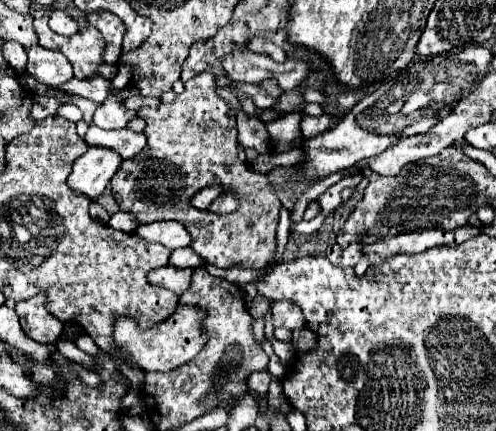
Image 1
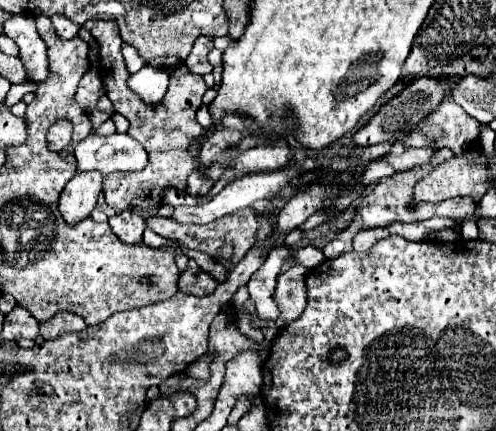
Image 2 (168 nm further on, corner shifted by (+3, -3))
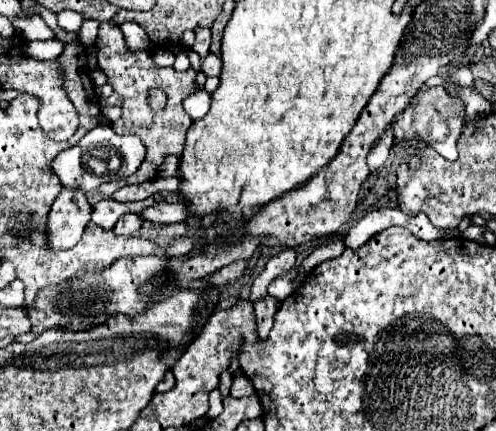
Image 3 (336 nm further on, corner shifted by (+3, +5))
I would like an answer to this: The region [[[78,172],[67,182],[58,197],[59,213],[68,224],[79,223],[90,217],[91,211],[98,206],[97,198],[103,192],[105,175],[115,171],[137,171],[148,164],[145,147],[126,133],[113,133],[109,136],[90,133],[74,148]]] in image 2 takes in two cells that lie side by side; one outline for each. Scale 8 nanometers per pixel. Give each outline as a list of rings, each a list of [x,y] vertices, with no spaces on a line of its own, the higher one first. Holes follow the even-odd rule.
[[[90,133],[74,148],[78,171],[100,170],[103,175],[115,171],[137,171],[148,164],[148,154],[145,147],[135,138],[126,133],[113,133],[109,136]]]
[[[100,170],[78,171],[58,197],[59,213],[68,224],[79,223],[84,218],[90,217],[91,211],[98,206],[97,198],[103,192],[105,175]]]

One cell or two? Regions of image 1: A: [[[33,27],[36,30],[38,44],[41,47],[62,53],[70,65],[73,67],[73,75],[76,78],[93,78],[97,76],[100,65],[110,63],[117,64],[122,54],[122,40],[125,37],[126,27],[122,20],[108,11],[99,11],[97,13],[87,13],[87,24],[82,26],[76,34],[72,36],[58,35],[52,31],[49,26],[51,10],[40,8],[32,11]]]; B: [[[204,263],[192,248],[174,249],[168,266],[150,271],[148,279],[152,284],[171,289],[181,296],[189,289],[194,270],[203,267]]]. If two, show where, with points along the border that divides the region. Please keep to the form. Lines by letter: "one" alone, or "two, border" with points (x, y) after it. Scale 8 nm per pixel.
A: two, border (87, 24), (91, 24), (101, 34), (103, 39), (103, 61)
B: two, border (168, 264), (182, 268), (195, 269)

